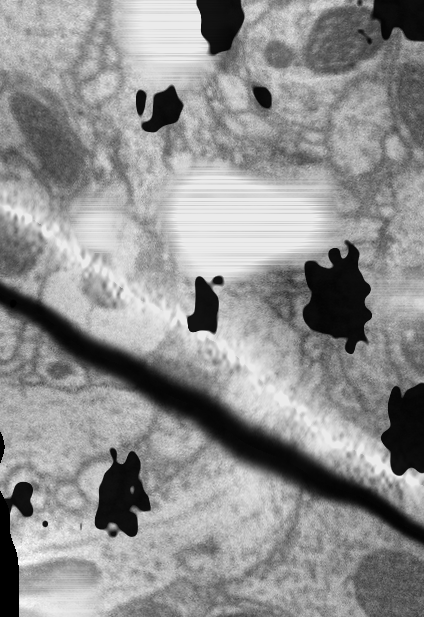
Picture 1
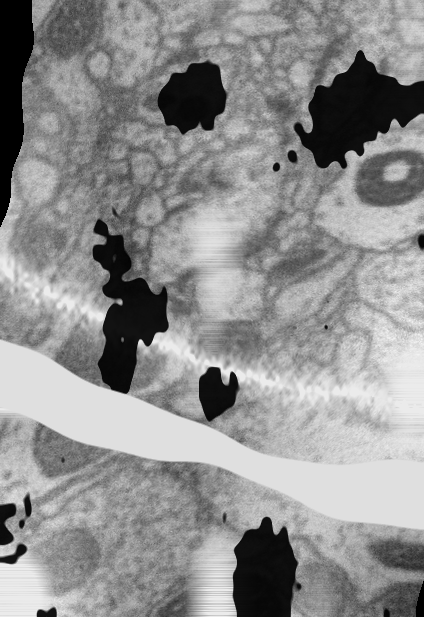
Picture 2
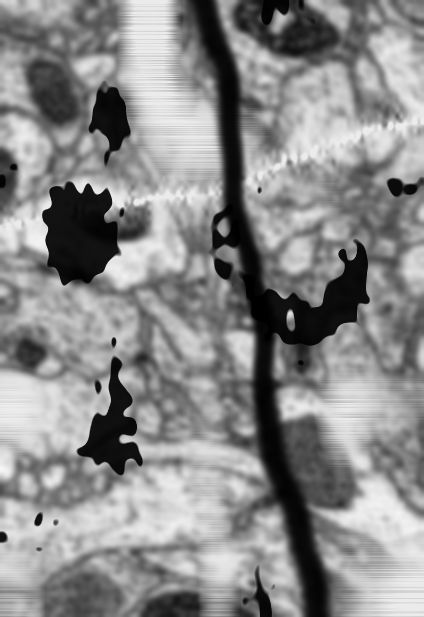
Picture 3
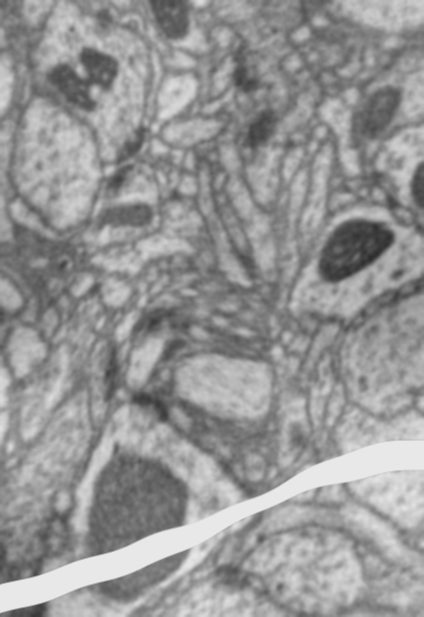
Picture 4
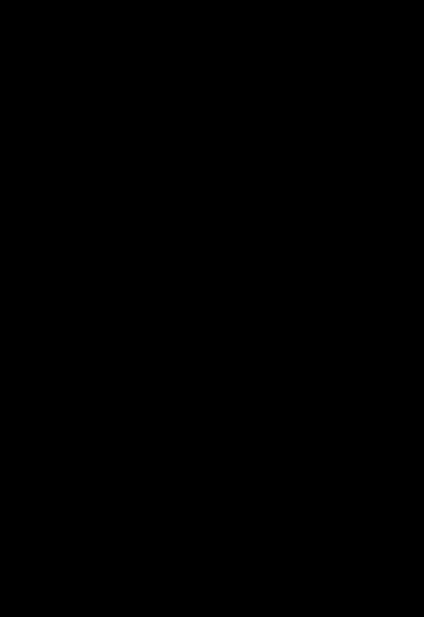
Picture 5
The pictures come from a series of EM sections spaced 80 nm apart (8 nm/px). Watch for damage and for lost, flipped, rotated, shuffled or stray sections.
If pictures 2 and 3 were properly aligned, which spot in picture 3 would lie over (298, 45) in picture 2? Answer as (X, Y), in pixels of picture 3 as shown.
(207, 82)

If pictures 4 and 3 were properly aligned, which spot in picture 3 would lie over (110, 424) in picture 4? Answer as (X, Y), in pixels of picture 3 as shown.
(306, 395)

